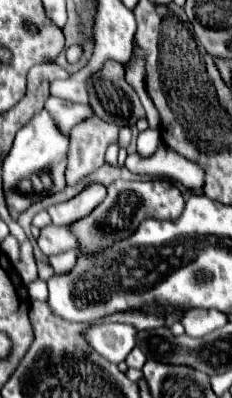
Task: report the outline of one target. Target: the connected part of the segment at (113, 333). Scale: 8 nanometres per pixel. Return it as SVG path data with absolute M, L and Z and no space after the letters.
M92 324L82 334L86 342L108 362L120 364L136 346L136 328L130 324Z

